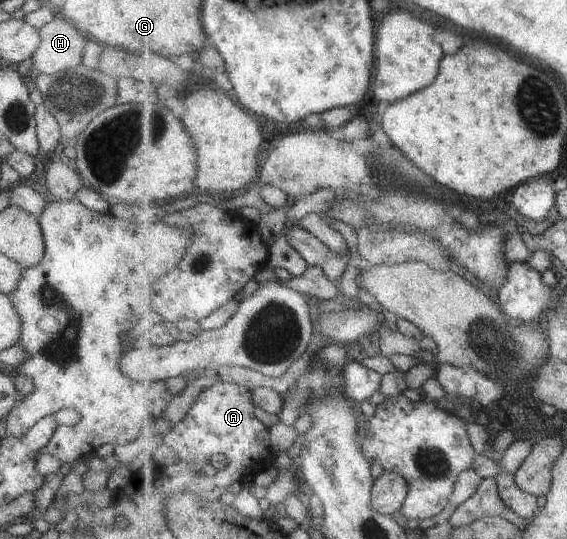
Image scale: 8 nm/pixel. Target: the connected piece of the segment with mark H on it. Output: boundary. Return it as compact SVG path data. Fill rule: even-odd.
M54 17L38 29L39 44L30 54L26 65L32 66L40 74L51 74L60 71L70 70L81 63L82 50L85 37L78 31L72 22L66 21L63 17Z

